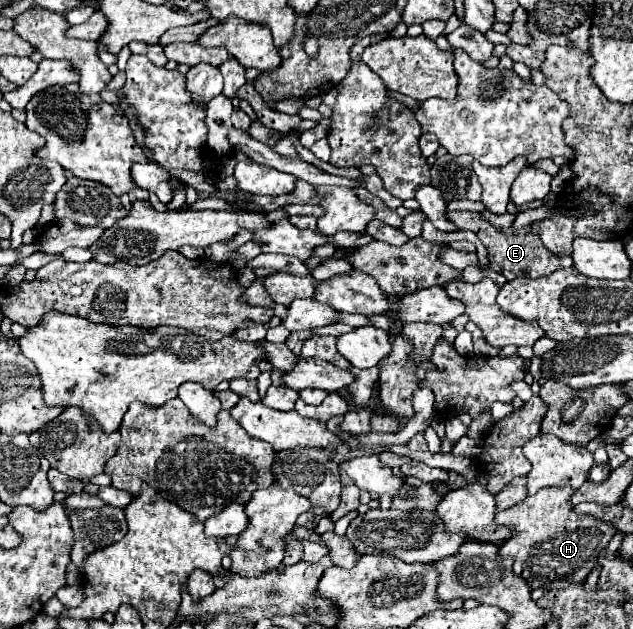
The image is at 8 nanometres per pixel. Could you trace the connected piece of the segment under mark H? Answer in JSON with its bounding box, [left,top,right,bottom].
[496,487,616,591]

